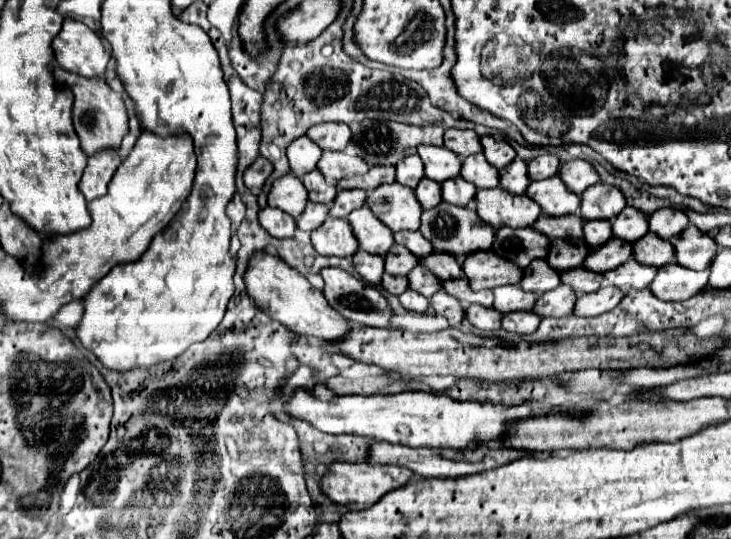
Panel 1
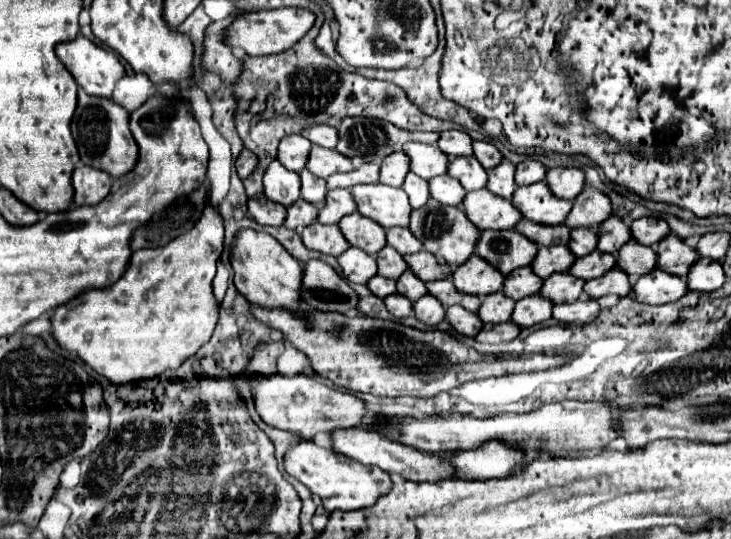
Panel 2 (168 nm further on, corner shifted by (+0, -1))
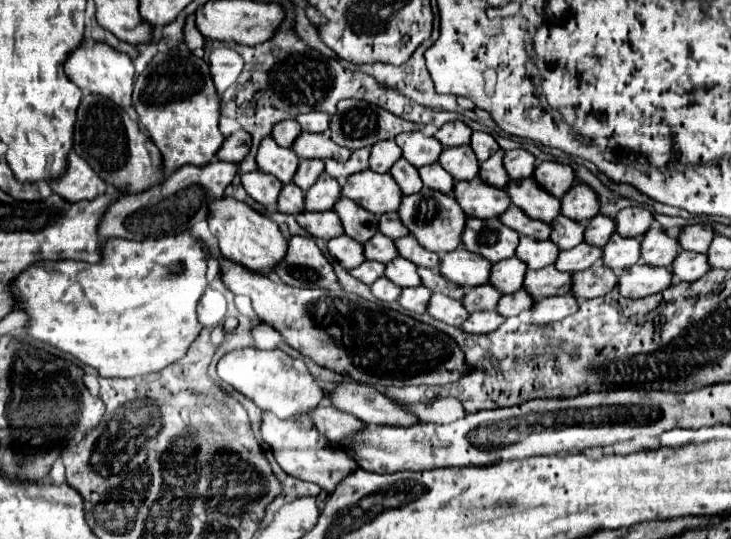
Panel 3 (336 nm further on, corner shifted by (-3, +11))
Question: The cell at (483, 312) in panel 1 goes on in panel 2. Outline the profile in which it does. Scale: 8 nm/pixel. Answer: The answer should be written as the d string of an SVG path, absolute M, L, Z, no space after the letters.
M450 306L446 310L446 318L452 324L452 328L464 336L476 336L478 328L482 328L482 320L478 320L478 314L462 306Z

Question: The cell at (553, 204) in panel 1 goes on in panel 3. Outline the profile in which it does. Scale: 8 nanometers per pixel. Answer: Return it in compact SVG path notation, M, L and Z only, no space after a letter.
M533 178L511 180L507 192L511 202L527 216L533 216L533 220L545 220L547 224L551 224L559 216L561 202L549 196L541 186L537 186Z

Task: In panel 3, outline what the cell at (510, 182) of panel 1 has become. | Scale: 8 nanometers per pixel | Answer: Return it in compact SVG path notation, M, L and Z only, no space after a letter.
M503 150L495 152L489 160L481 162L479 178L485 180L487 184L497 186L497 188L505 188L505 184L509 182L509 174L503 168Z

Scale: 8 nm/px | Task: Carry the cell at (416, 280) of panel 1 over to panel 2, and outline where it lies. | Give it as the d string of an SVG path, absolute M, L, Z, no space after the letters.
M406 270L406 272L398 278L396 284L398 284L398 294L410 298L412 302L416 302L418 298L422 298L422 296L428 294L424 282L418 280L418 278L414 276L414 272L410 272L410 270Z

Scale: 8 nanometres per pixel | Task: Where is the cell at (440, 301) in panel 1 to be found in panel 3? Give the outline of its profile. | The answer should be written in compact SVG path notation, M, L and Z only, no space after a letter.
M417 286L417 288L403 288L401 296L399 296L399 304L409 310L409 312L425 312L427 310L427 302L429 302L429 288L425 286Z

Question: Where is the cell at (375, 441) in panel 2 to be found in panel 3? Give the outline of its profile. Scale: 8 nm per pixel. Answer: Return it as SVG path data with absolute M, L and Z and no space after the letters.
M323 404L321 408L315 408L315 412L309 412L309 418L313 420L315 428L327 436L331 442L345 442L347 436L361 430L361 420L333 408L331 404Z

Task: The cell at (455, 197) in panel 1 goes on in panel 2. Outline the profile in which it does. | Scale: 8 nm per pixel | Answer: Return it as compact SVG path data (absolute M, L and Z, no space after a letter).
M448 174L432 178L432 180L428 180L428 184L430 184L430 196L434 200L438 200L440 204L460 206L466 196L466 190L462 188L462 184L458 184L458 180L454 180Z

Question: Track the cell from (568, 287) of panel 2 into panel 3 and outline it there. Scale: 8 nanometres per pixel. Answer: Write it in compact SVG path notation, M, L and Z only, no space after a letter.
M541 268L541 270L529 270L525 272L525 284L523 288L533 294L535 300L547 298L547 296L561 296L569 294L571 290L571 274L559 272L557 268Z

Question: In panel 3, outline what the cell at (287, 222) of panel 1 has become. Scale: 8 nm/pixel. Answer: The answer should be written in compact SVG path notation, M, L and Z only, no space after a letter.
M261 170L241 174L241 184L259 204L275 204L283 186L275 176L263 174Z

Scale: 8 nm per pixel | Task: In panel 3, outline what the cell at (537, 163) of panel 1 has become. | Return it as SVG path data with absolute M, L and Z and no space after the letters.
M507 150L503 158L503 168L513 180L529 178L535 170L535 158L527 150Z

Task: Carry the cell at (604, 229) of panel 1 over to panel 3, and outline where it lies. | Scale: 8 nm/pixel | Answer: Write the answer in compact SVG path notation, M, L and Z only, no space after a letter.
M557 216L557 220L551 222L553 224L553 244L557 244L559 250L569 250L577 244L583 242L583 224L577 224L565 216Z

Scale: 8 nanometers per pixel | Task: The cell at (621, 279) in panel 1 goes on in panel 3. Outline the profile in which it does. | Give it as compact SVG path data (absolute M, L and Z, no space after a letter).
M593 264L593 268L573 272L573 296L577 300L589 300L595 296L605 296L617 284L617 274L609 268L601 268L601 264Z

